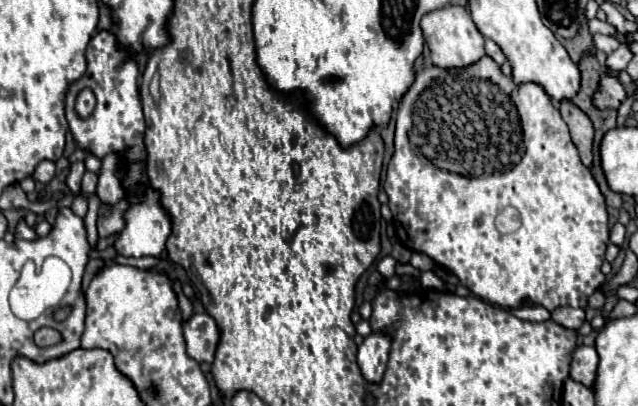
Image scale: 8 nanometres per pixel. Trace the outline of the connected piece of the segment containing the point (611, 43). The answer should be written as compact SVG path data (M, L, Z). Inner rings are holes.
M595 35L593 41L595 41L595 47L605 51L605 53L611 53L611 51L615 51L619 47L619 41L611 39L609 35Z

